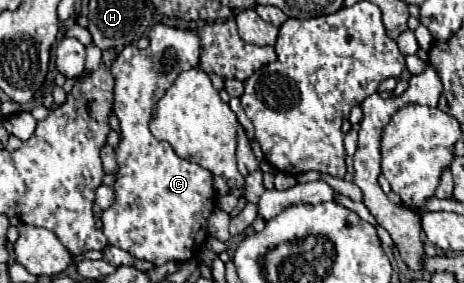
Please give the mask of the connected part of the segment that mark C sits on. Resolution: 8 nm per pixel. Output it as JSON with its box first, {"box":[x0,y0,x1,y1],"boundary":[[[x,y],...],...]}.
{"box":[102,25,214,265],"boundary":[[[154,25],[148,33],[150,45],[136,49],[126,45],[114,65],[114,107],[120,121],[120,143],[116,151],[118,171],[114,173],[114,205],[102,211],[102,231],[108,243],[128,251],[132,257],[152,265],[166,261],[184,263],[194,259],[208,239],[208,217],[214,211],[212,173],[196,163],[180,159],[174,149],[164,149],[148,125],[154,105],[162,99],[176,77],[198,65],[200,39],[194,31],[180,31],[168,25]]]}

